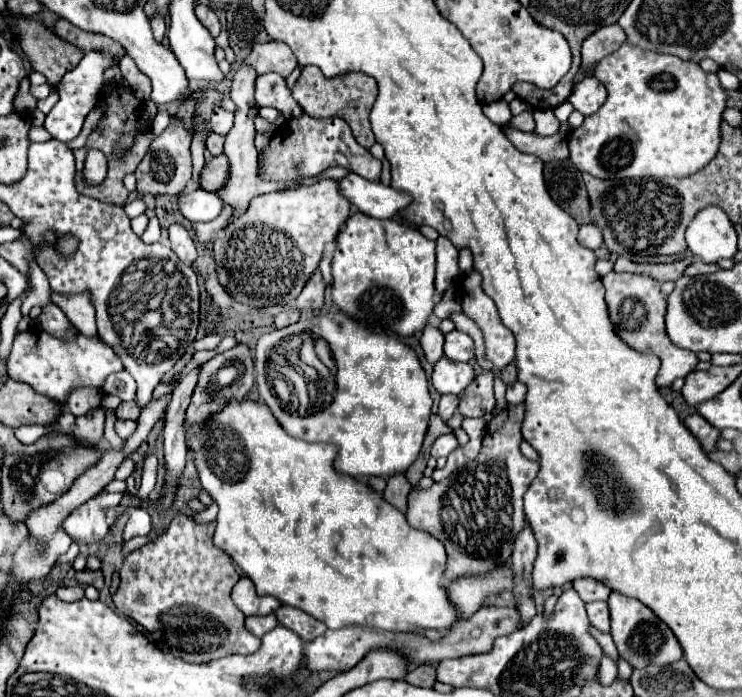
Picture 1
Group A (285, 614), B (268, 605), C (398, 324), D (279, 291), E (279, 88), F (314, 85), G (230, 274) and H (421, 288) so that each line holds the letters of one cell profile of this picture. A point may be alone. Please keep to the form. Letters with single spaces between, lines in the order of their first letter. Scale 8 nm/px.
A
B
C H
D G
E
F

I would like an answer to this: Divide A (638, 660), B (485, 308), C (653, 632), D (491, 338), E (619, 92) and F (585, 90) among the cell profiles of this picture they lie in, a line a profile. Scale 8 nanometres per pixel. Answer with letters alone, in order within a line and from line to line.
A C
B D
E
F

